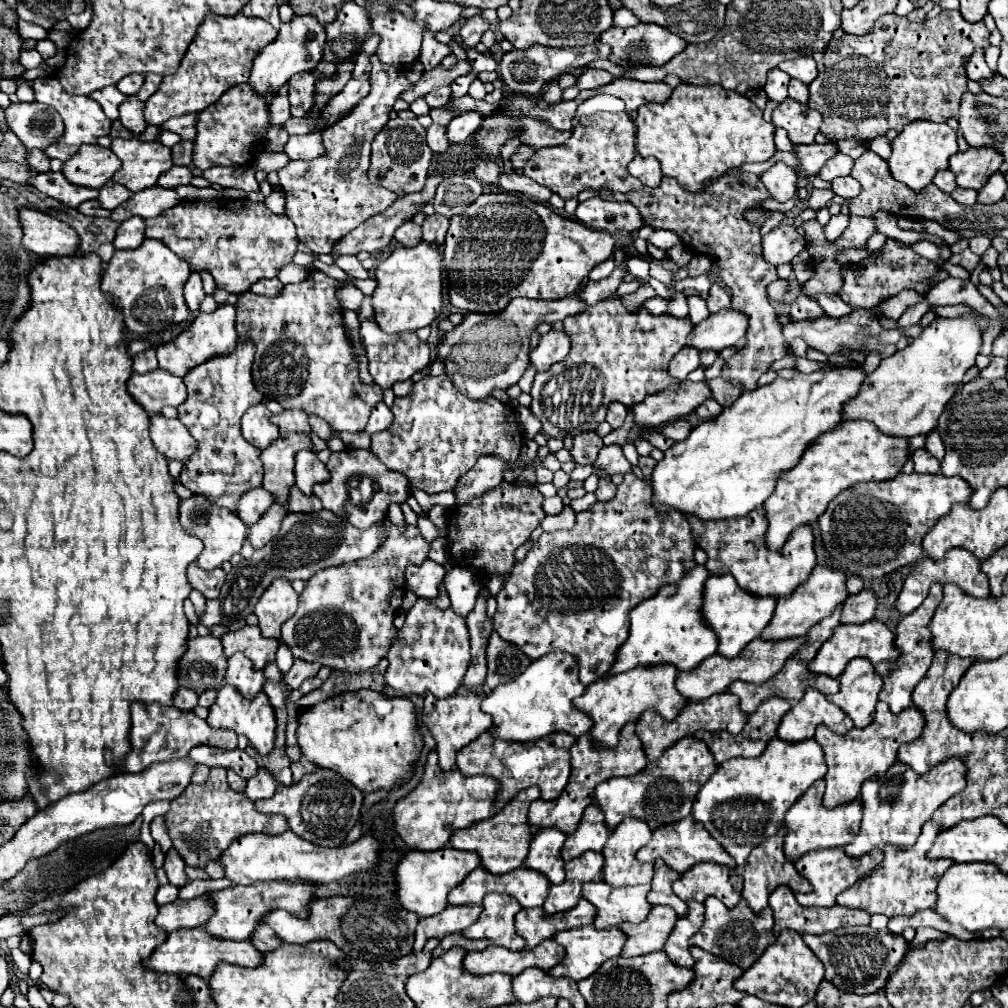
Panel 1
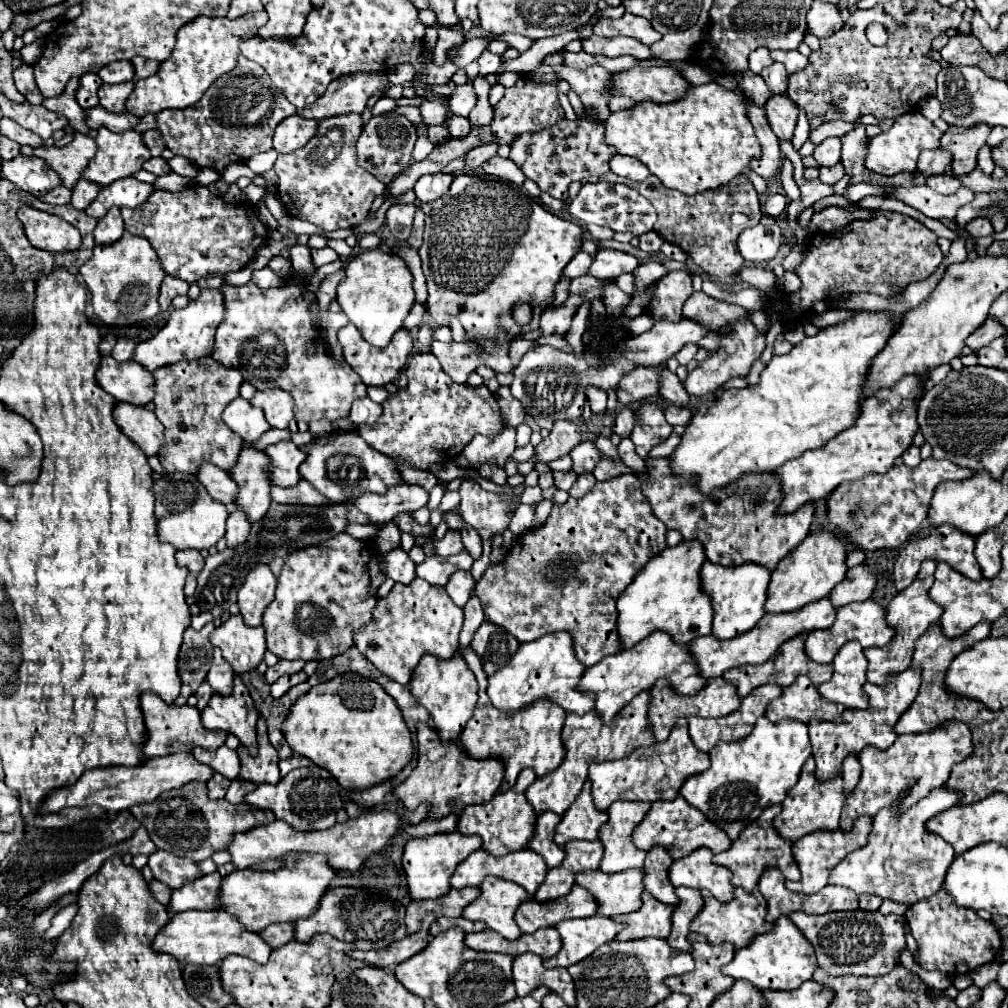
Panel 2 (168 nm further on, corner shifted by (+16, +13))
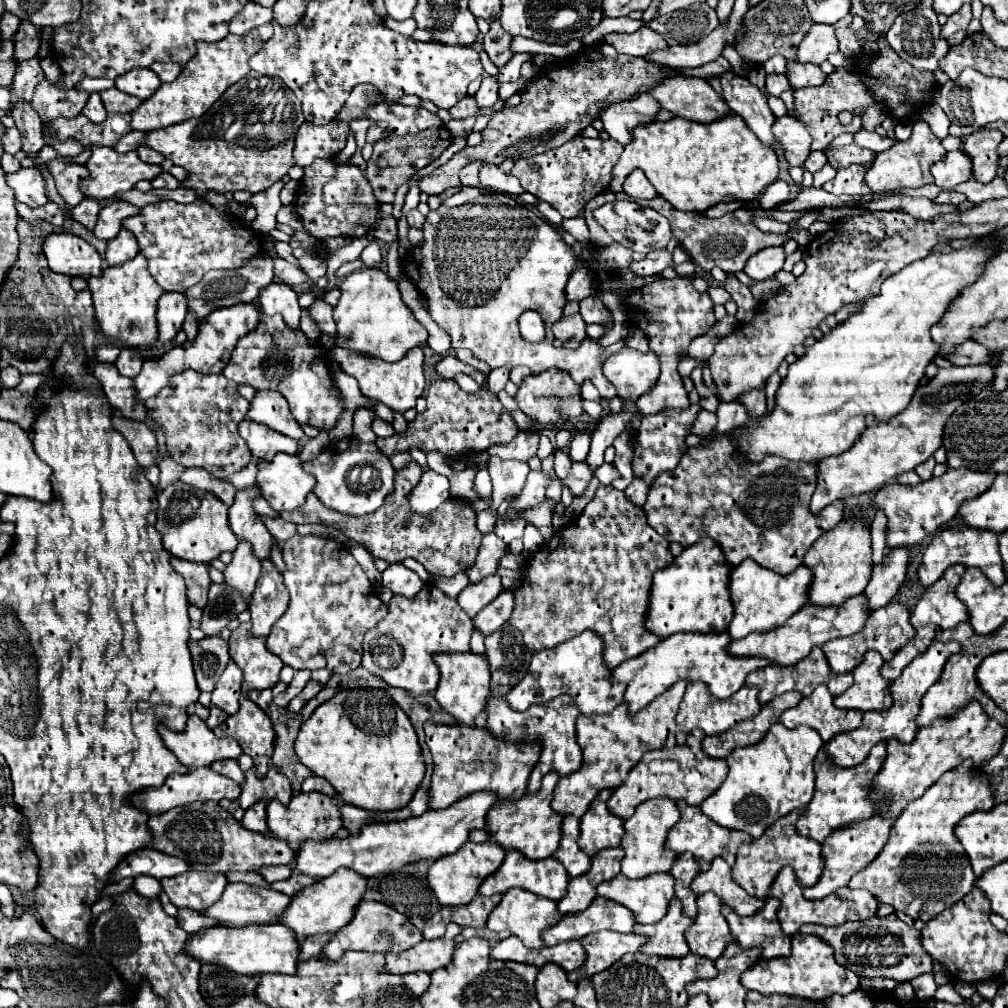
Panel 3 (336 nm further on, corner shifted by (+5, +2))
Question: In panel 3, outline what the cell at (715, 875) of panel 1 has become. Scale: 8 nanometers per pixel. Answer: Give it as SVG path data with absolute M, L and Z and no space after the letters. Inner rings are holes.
M715 858L711 868L707 872L701 872L693 884L691 890L695 894L703 892L715 892L727 906L731 906L741 916L757 914L765 906L765 898L755 898L747 894L733 878L731 878L731 866L723 858Z

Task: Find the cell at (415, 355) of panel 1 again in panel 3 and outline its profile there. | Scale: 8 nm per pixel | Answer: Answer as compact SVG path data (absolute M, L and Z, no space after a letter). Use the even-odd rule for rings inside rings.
M333 348L333 354L335 354L335 360L339 362L341 370L345 374L357 378L359 390L363 396L389 406L395 412L405 412L409 408L415 408L417 398L423 396L425 376L423 376L423 350L421 348L413 348L411 352L407 352L407 356L403 356L399 362L393 362L393 364L377 360L377 358L353 354L345 348Z

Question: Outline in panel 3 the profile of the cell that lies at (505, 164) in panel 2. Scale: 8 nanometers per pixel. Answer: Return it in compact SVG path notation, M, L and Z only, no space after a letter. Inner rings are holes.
M483 164L481 172L479 172L479 182L481 182L483 190L493 190L493 192L515 196L519 196L523 192L517 178L513 178L511 174L503 172L491 164Z

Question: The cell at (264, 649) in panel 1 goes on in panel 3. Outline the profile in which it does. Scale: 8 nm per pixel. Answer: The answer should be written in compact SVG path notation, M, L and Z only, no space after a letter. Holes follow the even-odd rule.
M249 626L231 632L229 654L243 670L243 692L273 688L279 682L283 662L265 646L265 638L255 638Z

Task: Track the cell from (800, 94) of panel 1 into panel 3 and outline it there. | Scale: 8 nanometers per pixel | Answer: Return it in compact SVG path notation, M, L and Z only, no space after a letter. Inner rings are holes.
M767 74L765 86L767 86L767 92L769 92L771 96L779 96L781 92L791 90L791 86L789 86L785 74Z

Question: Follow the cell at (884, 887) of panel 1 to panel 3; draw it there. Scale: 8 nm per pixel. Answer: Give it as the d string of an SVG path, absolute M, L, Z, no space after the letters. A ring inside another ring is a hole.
M971 762L959 764L955 770L945 772L923 794L923 798L917 798L915 802L911 802L911 806L907 806L907 810L903 810L901 818L897 818L891 826L891 836L883 852L871 862L871 866L863 868L859 874L855 874L855 878L851 878L849 888L865 888L873 896L877 896L879 902L891 904L895 910L901 910L911 918L921 918L925 922L935 918L935 914L941 914L945 908L951 908L957 900L969 894L975 884L975 874L971 870L967 852L953 832L955 826L967 814L975 810L991 810L993 806L995 802L991 782L981 774L981 766L971 766Z

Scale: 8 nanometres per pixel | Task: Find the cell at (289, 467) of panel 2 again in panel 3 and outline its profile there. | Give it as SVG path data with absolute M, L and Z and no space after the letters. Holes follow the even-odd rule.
M277 454L273 462L261 462L257 468L255 484L277 514L303 506L315 486L315 478L303 470L299 456Z

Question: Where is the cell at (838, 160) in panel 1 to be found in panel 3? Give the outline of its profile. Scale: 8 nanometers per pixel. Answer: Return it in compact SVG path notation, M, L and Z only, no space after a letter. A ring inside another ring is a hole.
M855 144L827 150L829 164L833 168L837 168L837 170L839 168L845 168L849 164L871 164L875 160L875 156L877 156L877 152L867 150L867 148L861 148L861 146L855 146Z

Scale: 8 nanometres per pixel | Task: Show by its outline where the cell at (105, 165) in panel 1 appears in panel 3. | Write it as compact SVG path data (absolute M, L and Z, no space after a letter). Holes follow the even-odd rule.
M51 160L47 162L47 168L51 172L51 176L55 178L55 186L57 192L63 196L63 200L67 202L67 206L77 206L85 196L79 190L79 182L83 178L87 178L89 170L85 170L85 166L73 164L73 162L63 162L63 160Z

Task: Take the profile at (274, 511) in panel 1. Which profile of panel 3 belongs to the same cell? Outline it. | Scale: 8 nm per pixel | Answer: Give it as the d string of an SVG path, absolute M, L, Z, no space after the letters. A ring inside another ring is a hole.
M241 542L237 546L237 550L233 552L233 560L231 564L225 568L225 582L239 590L239 594L243 594L245 602L251 600L251 594L255 590L255 582L261 574L261 562L253 556L251 546L247 542Z

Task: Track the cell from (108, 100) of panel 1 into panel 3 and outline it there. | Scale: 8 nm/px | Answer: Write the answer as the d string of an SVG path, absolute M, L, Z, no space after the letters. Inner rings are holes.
M91 94L91 96L89 96L89 102L85 104L83 114L85 114L91 122L95 122L95 124L99 124L99 122L103 122L103 120L107 118L107 110L105 110L99 94Z

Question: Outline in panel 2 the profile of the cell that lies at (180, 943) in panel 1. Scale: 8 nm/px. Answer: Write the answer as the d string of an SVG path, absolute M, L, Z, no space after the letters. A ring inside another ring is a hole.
M182 911L176 913L168 925L162 927L162 931L154 937L152 949L160 953L168 953L174 959L178 959L182 965L196 963L196 965L216 965L220 959L224 959L230 953L248 957L258 963L266 963L272 947L268 947L258 933L246 931L236 917L224 913L224 911Z

